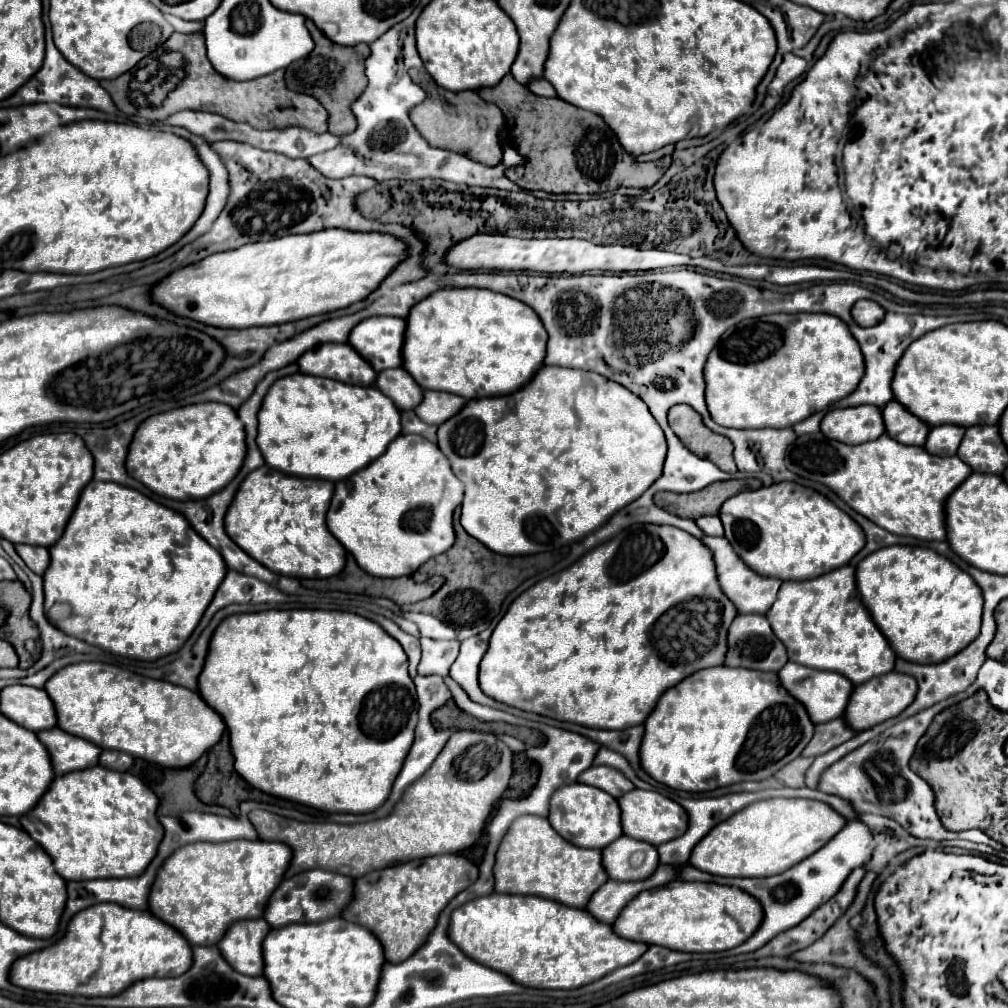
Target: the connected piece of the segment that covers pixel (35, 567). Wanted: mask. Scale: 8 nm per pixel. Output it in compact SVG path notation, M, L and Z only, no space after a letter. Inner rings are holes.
M17 544L15 546L17 554L25 560L25 564L39 576L43 576L43 572L49 566L49 550L43 546L27 546L27 544Z

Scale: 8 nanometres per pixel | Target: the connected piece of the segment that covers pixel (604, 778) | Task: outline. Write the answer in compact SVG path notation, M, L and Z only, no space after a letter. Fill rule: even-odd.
M591 766L579 776L579 782L607 790L613 798L621 798L625 792L631 792L635 788L633 782L625 778L625 774L619 774L619 770L607 766Z

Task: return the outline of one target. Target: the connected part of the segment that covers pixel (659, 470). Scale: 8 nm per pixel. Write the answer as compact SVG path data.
M543 366L543 370L539 370L527 386L523 386L513 394L501 398L469 400L457 416L449 418L445 424L439 426L437 436L439 436L439 448L449 458L455 476L465 484L465 500L461 504L461 526L467 530L467 534L483 542L489 550L505 556L551 552L595 532L615 512L635 502L635 498L639 498L663 474L663 462L667 454L665 434L661 426L655 422L653 414L647 410L647 404L639 396L631 394L625 386L619 386L599 374L573 370L573 368L559 368L559 366Z

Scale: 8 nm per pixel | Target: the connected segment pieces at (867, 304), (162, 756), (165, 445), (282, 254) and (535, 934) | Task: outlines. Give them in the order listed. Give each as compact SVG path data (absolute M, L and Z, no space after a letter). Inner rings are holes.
M859 300L853 306L851 314L853 314L853 320L859 326L865 326L865 328L867 326L875 326L875 324L879 324L885 318L885 310L877 302L873 302L873 300Z
M79 662L65 666L45 684L45 690L55 704L59 728L79 738L87 738L103 750L123 750L133 758L141 758L165 768L191 766L207 748L221 740L225 730L223 718L211 706L207 706L207 702L197 692L175 686L171 682L145 678L113 664Z
M191 404L149 416L135 432L127 454L127 472L151 492L173 500L201 500L223 490L247 456L245 426L231 406Z
M331 228L315 234L283 236L269 242L255 242L237 250L211 254L193 266L185 266L155 284L153 300L179 316L219 328L283 324L347 308L349 304L365 300L373 290L379 288L379 282L383 282L383 278L395 270L399 260L403 260L403 254L407 254L407 244L391 234L381 232L351 232Z
M493 892L473 898L451 914L449 938L473 960L511 976L531 988L573 990L643 956L645 942L619 936L611 924L595 920L589 910L557 904L541 896Z

